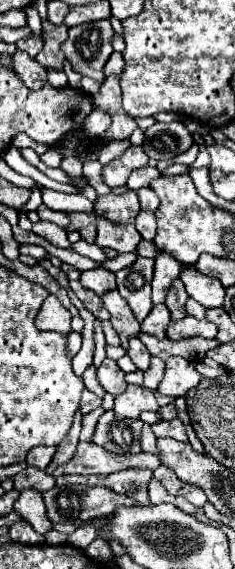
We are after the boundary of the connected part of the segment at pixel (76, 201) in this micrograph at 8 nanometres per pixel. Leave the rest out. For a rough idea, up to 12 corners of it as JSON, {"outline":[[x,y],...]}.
{"outline":[[42,189],[44,205],[54,211],[86,211],[90,201]]}

